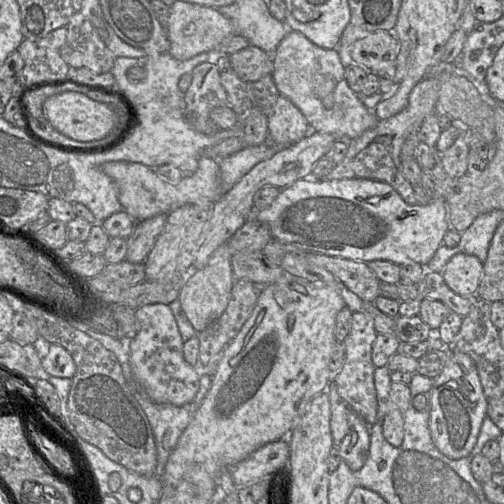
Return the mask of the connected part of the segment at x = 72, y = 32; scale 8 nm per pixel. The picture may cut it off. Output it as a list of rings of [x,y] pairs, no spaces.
[[[80,11],[74,12],[66,28],[61,57],[69,66],[88,68],[95,74],[111,72],[115,57],[93,24]]]

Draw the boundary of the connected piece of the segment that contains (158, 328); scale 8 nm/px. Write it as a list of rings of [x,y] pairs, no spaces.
[[[162,303],[143,305],[136,309],[136,318],[140,330],[128,341],[128,354],[136,380],[155,403],[175,406],[190,404],[199,390],[200,377],[206,371],[199,362],[199,355],[196,366],[191,366],[185,361],[184,341],[170,306]]]

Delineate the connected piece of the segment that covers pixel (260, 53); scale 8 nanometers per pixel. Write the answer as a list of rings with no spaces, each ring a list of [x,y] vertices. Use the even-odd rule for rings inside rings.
[[[249,45],[229,58],[234,72],[243,81],[256,82],[273,73],[272,54],[259,47]]]

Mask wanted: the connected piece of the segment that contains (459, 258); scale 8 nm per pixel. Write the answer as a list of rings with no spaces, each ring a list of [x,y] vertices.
[[[458,253],[449,260],[441,274],[455,293],[474,295],[483,275],[483,263],[473,255]]]

